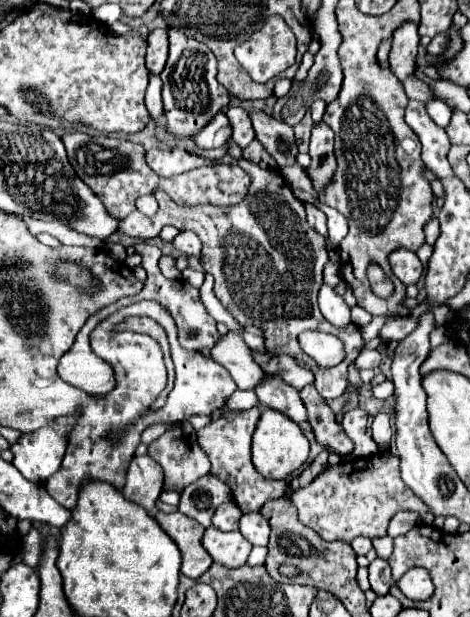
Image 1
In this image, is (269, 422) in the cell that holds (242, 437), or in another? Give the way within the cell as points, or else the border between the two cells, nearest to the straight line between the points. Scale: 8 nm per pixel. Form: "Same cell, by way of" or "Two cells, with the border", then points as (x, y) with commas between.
Two cells, with the border (262, 408), (260, 420), (252, 437), (251, 458), (258, 473), (266, 477), (266, 479), (286, 480)

